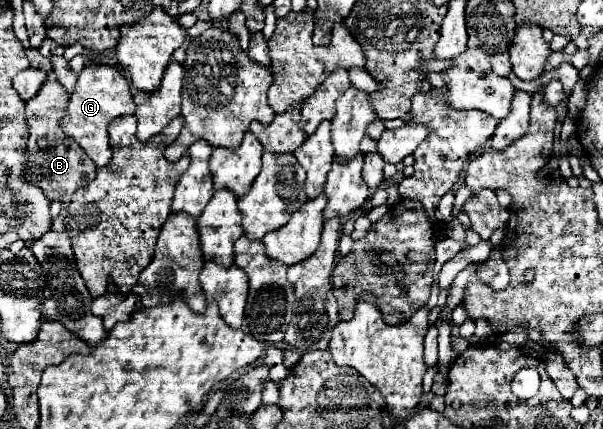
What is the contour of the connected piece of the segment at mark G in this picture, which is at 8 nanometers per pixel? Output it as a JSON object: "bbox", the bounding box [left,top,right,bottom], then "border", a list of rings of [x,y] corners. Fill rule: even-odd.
{"bbox":[61,64,135,166],"border":[[[89,64],[81,70],[77,86],[75,86],[73,94],[69,96],[69,104],[65,108],[61,126],[63,126],[63,132],[67,136],[71,136],[97,166],[105,166],[105,164],[109,164],[111,154],[113,154],[113,150],[109,146],[107,126],[113,118],[125,116],[125,114],[135,114],[135,102],[131,96],[129,82],[113,66]]]}

